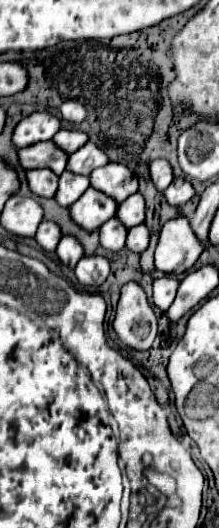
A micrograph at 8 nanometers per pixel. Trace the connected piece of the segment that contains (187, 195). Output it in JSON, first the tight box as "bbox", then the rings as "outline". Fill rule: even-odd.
{"bbox":[164,178,194,206],"outline":[[[174,178],[172,184],[164,190],[164,196],[166,200],[172,204],[172,206],[182,206],[186,204],[192,196],[194,196],[194,186],[186,180],[186,178]]]}

